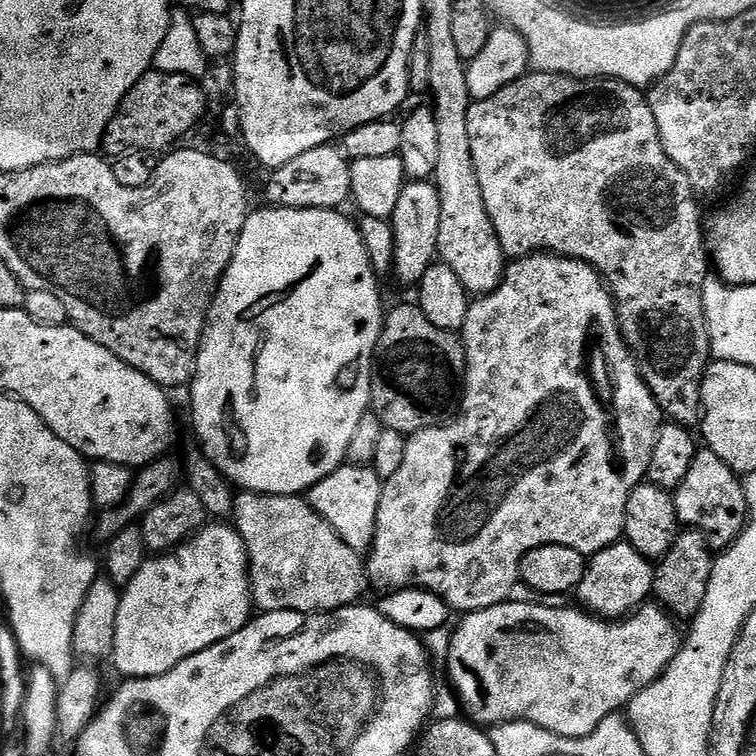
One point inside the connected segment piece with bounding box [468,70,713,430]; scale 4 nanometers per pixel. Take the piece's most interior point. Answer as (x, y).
(573, 166)

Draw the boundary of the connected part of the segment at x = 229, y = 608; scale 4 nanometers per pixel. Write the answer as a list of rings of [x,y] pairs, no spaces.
[[[208,522],[196,535],[191,536],[189,540],[173,548],[171,552],[156,554],[146,559],[144,565],[134,575],[133,580],[122,588],[120,605],[118,606],[118,630],[114,630],[114,646],[112,647],[110,660],[111,663],[116,663],[117,670],[121,672],[121,677],[124,678],[141,680],[147,676],[161,676],[170,670],[174,670],[174,666],[178,666],[178,662],[182,662],[186,658],[190,658],[218,642],[230,638],[230,634],[238,634],[238,630],[246,627],[248,621],[253,619],[253,616],[252,579],[248,576],[248,551],[244,545],[244,539],[240,537],[240,533],[236,531],[231,523]]]

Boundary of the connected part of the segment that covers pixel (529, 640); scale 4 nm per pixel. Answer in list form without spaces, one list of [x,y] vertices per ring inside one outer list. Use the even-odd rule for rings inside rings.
[[[511,602],[469,612],[461,620],[448,644],[448,676],[463,711],[468,711],[467,719],[480,726],[529,720],[570,739],[590,735],[607,716],[627,709],[630,700],[663,674],[682,643],[677,621],[655,602],[645,603],[619,622],[597,618],[576,606],[548,609]]]

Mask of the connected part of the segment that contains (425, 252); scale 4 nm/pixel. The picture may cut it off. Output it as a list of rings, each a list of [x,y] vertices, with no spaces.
[[[408,180],[398,198],[398,206],[394,206],[394,214],[390,221],[394,230],[394,258],[396,259],[395,271],[400,272],[400,280],[404,284],[419,285],[422,274],[438,260],[438,222],[442,222],[442,202],[438,198],[438,190],[432,180]]]

